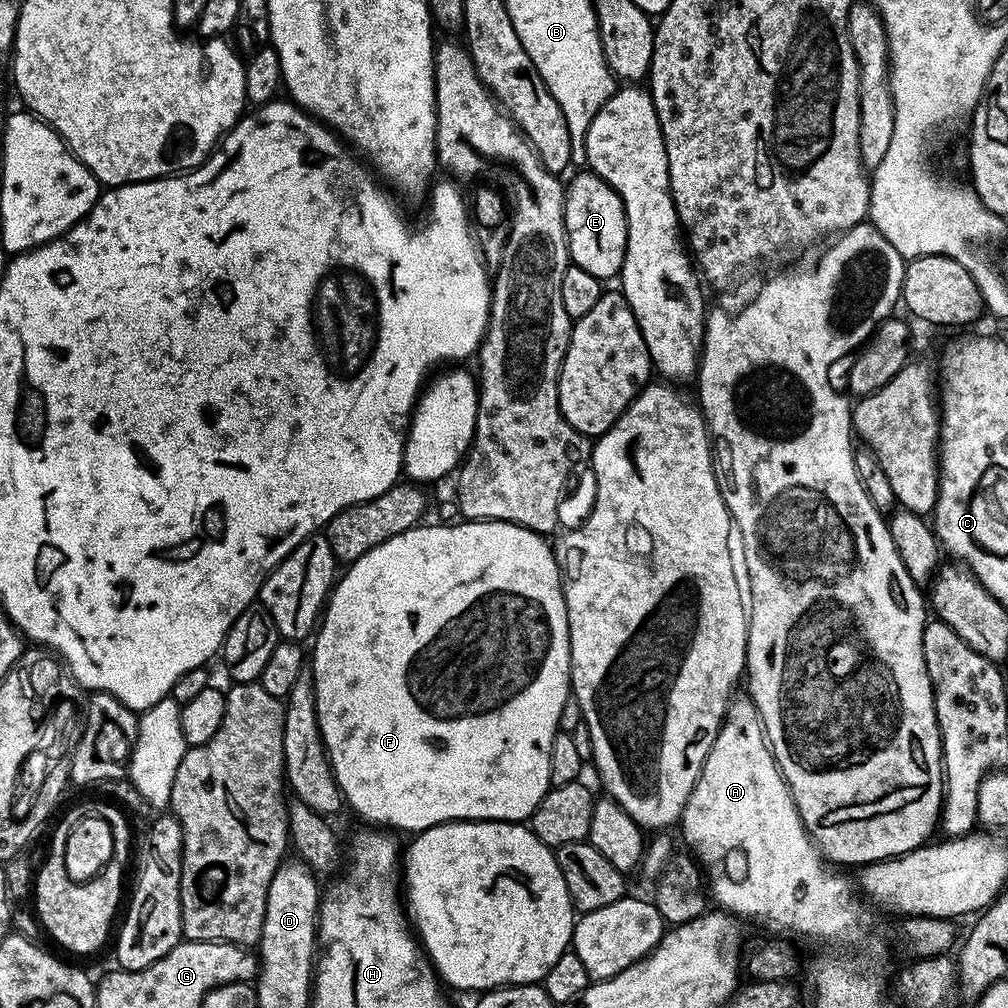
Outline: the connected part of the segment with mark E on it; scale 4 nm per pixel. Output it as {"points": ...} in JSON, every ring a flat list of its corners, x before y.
{"points":[[580,170,572,181,567,181,564,194,564,229,568,235,568,258,571,263,578,265,586,274,594,274,601,282,619,277,620,268,624,265,626,254,626,238,628,223,622,198,608,185,601,176,591,170]]}

